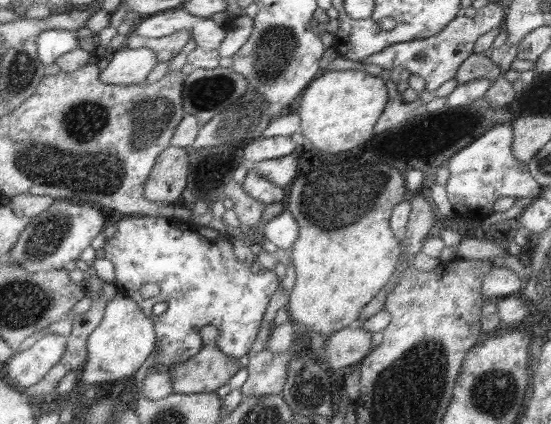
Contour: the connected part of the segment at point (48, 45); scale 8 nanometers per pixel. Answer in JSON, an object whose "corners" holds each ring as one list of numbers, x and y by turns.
{"corners":[[43,30,34,39,37,56,44,66,55,63,64,53,77,48,77,36,71,30]]}

